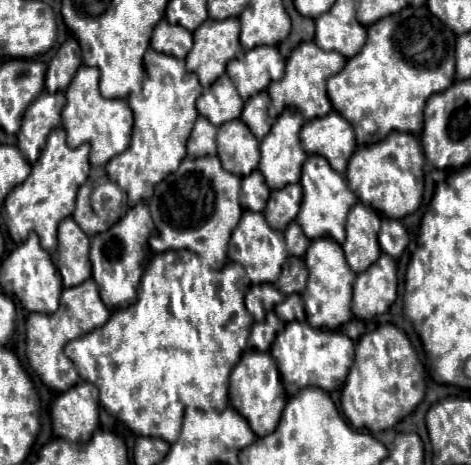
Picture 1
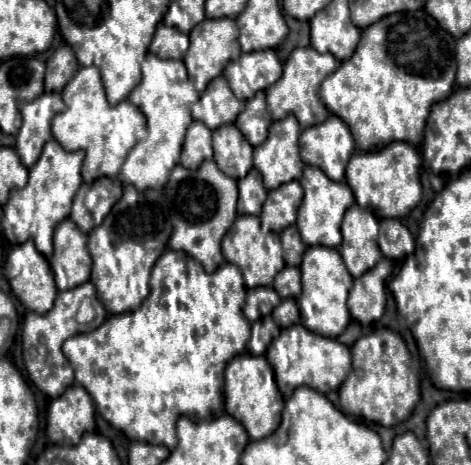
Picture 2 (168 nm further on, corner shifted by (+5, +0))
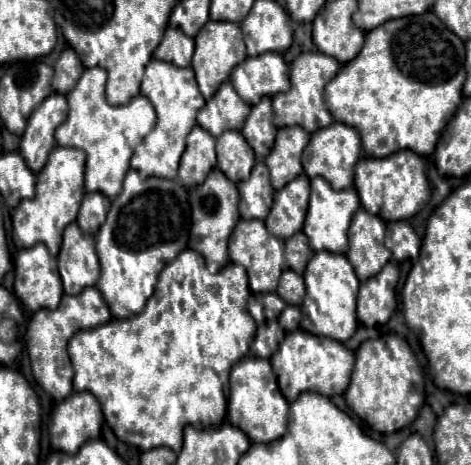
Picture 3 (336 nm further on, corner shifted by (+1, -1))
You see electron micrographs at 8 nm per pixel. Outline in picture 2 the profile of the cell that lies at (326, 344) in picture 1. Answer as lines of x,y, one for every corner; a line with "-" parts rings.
294,324
292,328
284,328
280,336
268,346
266,352
268,362
274,368
276,384
284,398
292,396
298,386
310,386
322,394
340,388
344,376
348,376
350,368
350,348
340,344
336,338
326,338
306,330
302,324

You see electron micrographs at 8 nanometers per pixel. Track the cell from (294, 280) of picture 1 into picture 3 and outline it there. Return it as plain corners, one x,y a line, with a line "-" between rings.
284,269
276,293
278,293
288,305
302,305
302,301
304,301
304,297
306,297
302,275
294,273
292,269

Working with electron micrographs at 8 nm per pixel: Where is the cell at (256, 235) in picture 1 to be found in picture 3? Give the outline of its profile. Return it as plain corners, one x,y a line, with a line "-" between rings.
238,221
236,229
232,231
230,243
228,243
228,253
232,263
242,265
248,271
248,281
250,281
250,289
254,293
270,293
276,291
280,273
284,269
289,268
286,263
286,239
272,237
266,227
264,221

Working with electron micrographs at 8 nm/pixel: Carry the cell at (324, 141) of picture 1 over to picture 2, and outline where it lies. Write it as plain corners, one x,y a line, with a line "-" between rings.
328,116
324,124
306,128
300,134
300,158
306,166
320,168
330,180
344,180
344,168
354,152
348,126
338,116

